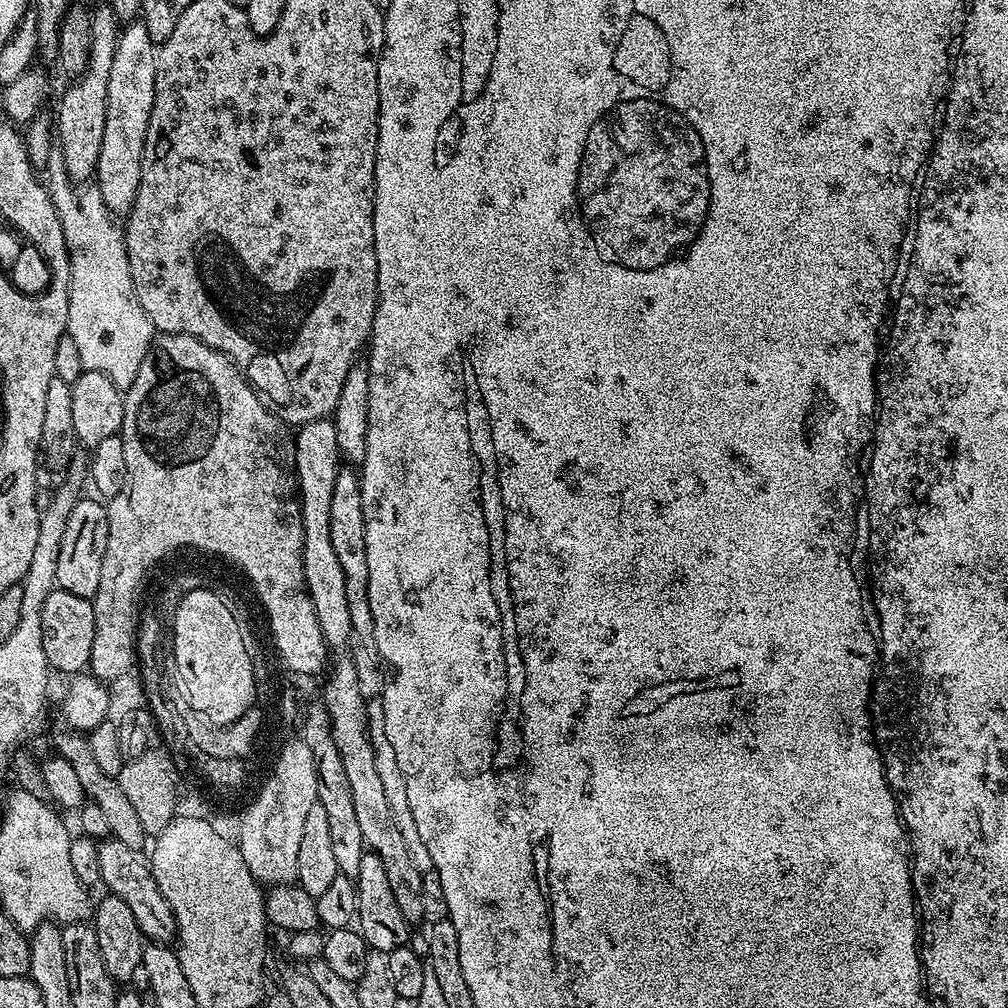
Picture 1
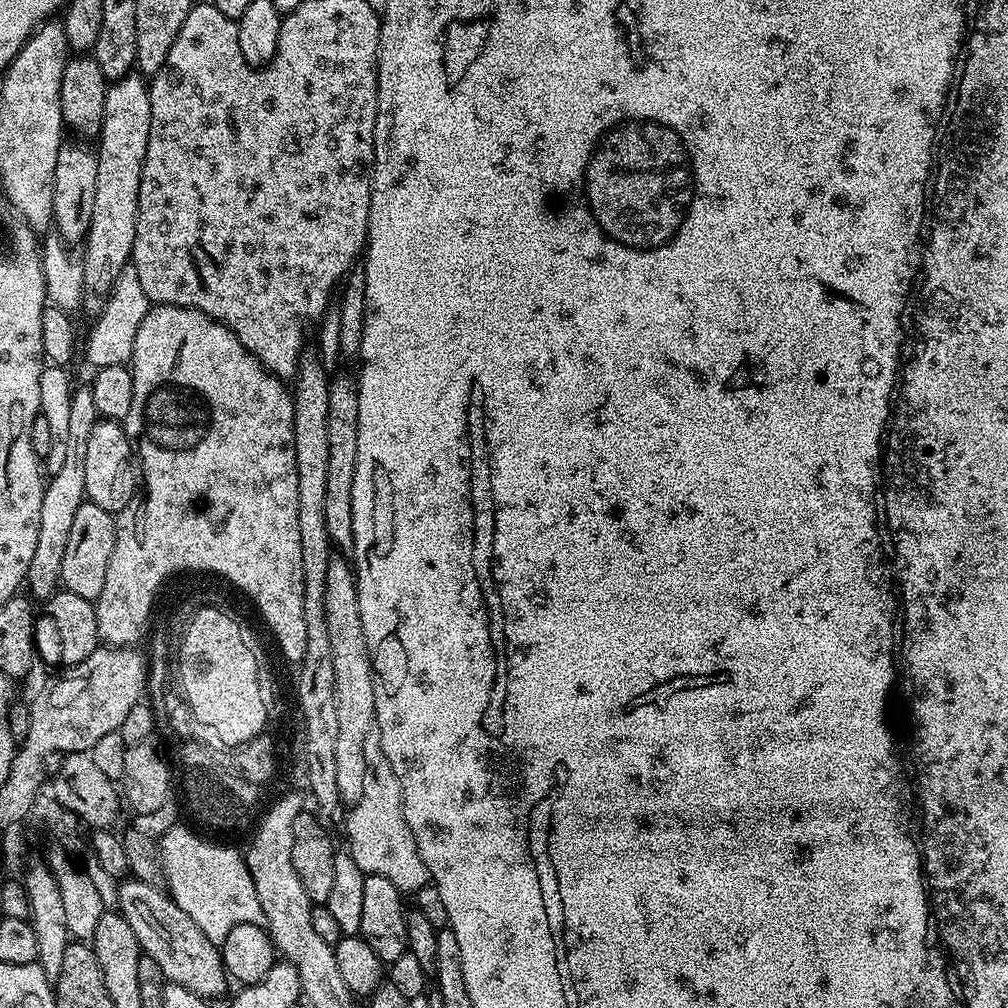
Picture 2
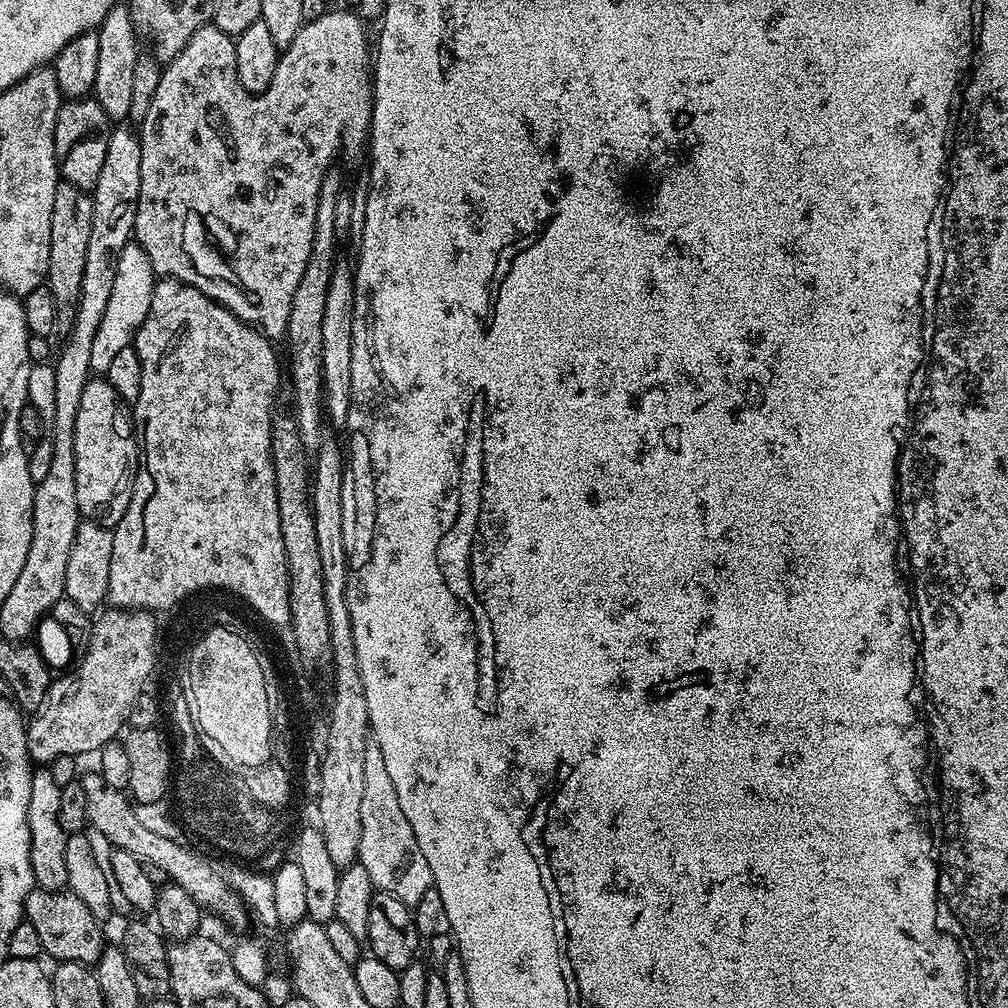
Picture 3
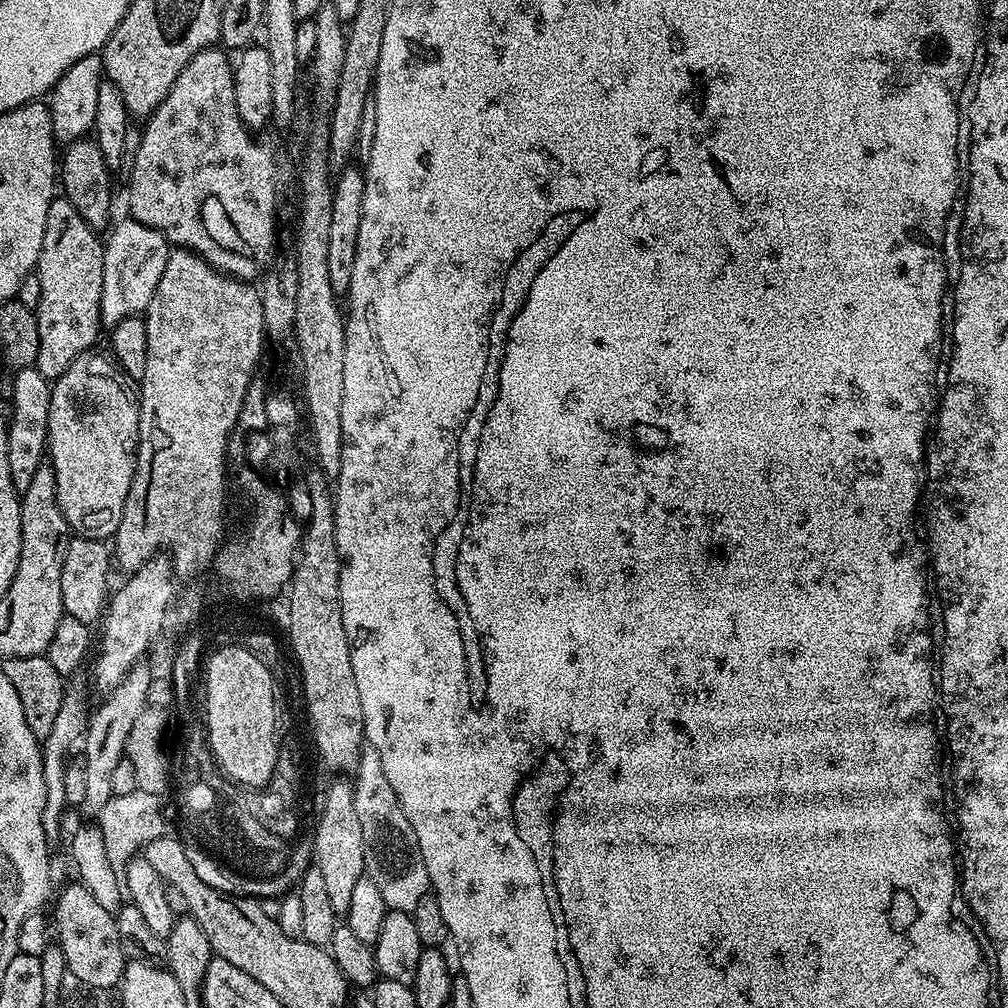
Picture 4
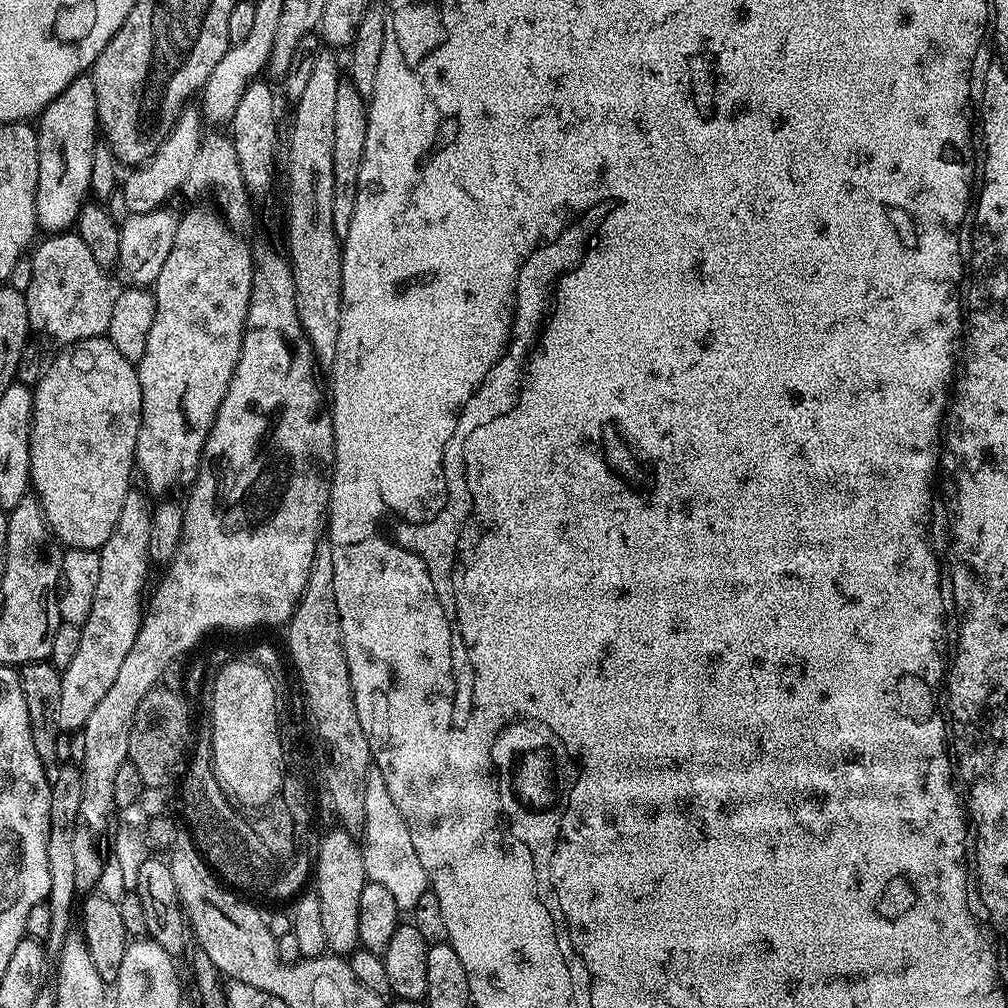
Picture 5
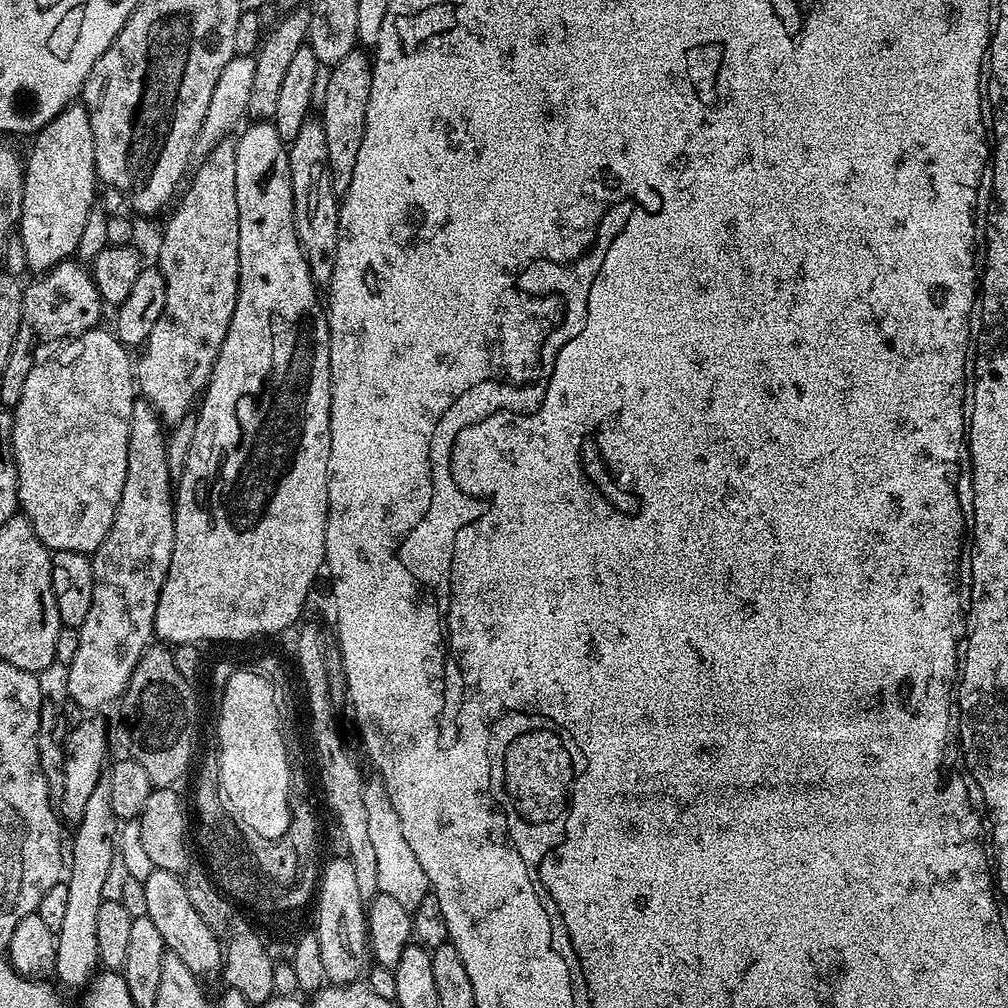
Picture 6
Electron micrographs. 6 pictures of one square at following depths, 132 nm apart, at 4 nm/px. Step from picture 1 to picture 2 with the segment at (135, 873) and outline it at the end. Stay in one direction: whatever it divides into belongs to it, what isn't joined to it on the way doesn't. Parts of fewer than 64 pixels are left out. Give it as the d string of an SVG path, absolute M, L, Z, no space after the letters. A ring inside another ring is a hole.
M135 878L125 879L124 882L120 888L118 911L134 930L141 953L158 962L158 970L162 970L165 981L186 986L186 990L209 1002L215 1001L215 996L227 997L230 977L224 968L221 949L210 938L206 938L198 926L194 926L194 918L179 908L163 887Z

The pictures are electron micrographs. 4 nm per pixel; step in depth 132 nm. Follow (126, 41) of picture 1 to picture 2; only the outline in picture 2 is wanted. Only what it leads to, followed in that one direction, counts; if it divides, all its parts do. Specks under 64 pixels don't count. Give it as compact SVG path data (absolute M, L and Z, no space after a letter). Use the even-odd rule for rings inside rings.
M129 74L115 81L106 94L104 117L98 141L98 187L94 193L94 218L82 246L83 307L99 313L117 280L129 267L136 237L138 218L138 186L146 158L146 142L150 138L150 98L145 77Z

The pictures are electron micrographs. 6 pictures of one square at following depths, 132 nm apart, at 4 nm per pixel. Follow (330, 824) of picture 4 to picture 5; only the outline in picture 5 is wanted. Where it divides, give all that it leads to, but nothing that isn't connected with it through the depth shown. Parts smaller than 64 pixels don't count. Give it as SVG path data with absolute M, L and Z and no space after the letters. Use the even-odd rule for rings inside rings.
M335 830L314 852L314 894L322 906L322 931L326 933L328 952L351 954L356 951L358 938L358 898L366 883L364 874L364 853L357 837L343 830Z

